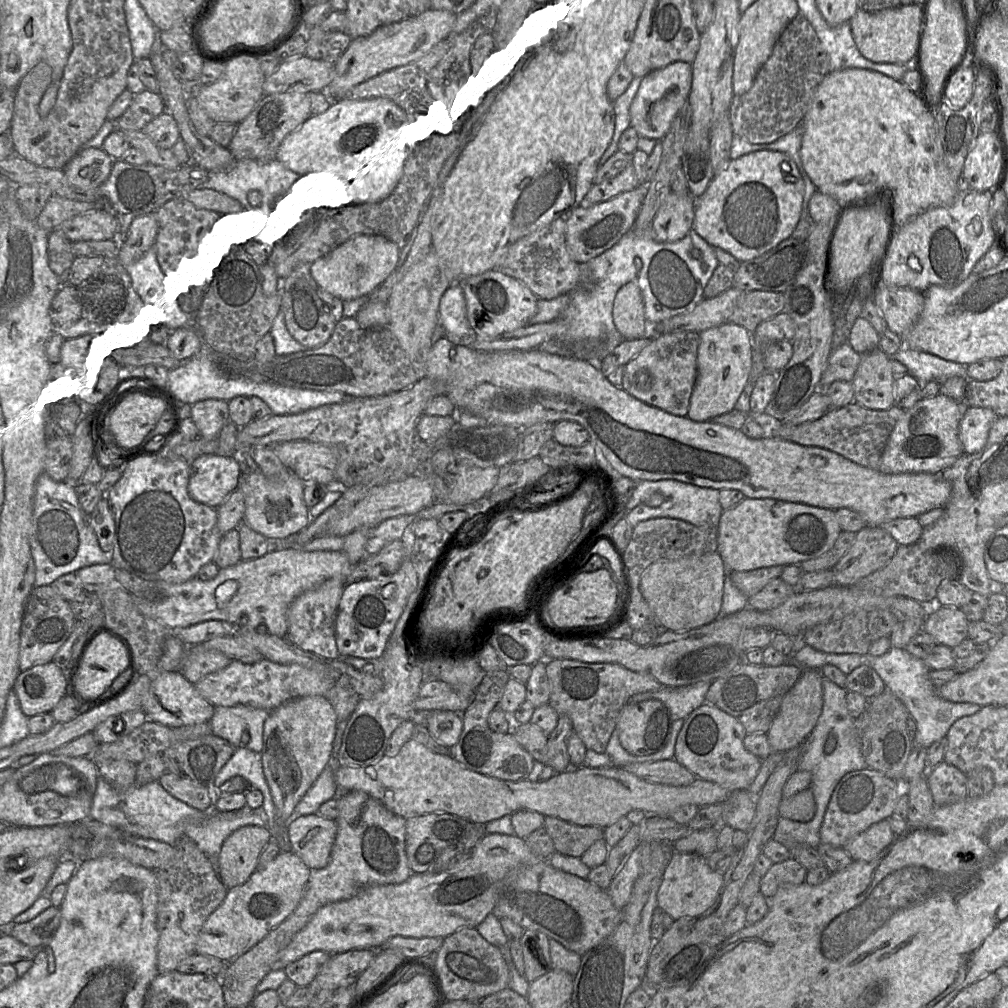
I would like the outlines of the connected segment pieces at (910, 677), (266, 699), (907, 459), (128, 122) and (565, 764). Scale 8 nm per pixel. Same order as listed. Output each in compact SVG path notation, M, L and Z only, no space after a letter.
M893 648L880 656L869 653L864 656L865 664L872 667L886 685L886 689L896 695L906 705L909 714L916 721L917 732L914 747L929 748L934 742L947 736L950 727L960 718L977 713L982 707L973 703L950 702L941 698L930 680L924 660L911 655L904 648Z
M263 658L252 664L231 660L227 667L207 674L194 686L201 696L215 707L244 704L272 711L296 698L314 695L327 698L327 693L334 684L335 680L331 678L331 675L321 675L317 671L299 664L279 664Z
M939 393L932 398L922 398L913 407L905 410L896 423L881 457L879 470L884 474L931 473L940 474L953 465L964 453L959 439L959 424L963 417L966 403L960 403Z
M147 89L133 97L124 114L115 122L118 130L142 131L142 129L166 111L159 93Z
M559 714L557 725L548 737L546 754L546 765L555 773L561 773L570 768L567 740L572 732L571 719L567 715Z

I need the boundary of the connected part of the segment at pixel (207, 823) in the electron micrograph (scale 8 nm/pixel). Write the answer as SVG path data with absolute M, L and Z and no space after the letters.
M98 777L97 780L90 818L120 829L125 835L155 839L173 847L181 837L188 837L196 843L198 848L208 858L215 860L215 863L224 841L235 830L247 825L267 827L267 815L262 806L257 809L245 806L238 811L227 812L220 812L212 809L210 811L200 811L173 797L158 781L153 781L144 785L134 784L126 791L117 791L102 777Z

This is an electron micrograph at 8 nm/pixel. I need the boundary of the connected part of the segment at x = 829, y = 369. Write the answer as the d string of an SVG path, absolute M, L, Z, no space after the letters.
M849 343L833 349L821 375L820 386L827 387L838 380L851 382L861 358L862 354L856 352Z

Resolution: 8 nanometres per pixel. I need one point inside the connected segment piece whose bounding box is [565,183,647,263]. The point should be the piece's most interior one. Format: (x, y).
(591, 229)

